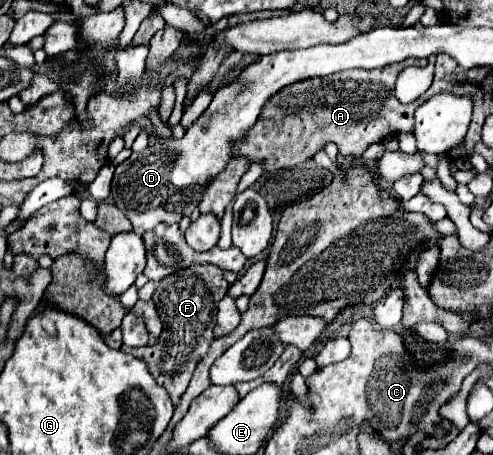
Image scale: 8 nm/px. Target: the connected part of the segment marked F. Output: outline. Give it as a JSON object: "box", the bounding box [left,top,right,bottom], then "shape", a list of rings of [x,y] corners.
{"box":[119,263,229,405],"shape":[[[193,263],[187,269],[167,275],[155,285],[155,293],[153,293],[153,303],[157,305],[157,313],[161,321],[165,323],[165,331],[161,333],[161,339],[155,345],[147,345],[139,349],[131,349],[125,345],[119,347],[121,351],[131,353],[133,357],[147,363],[149,373],[153,375],[157,383],[165,385],[175,405],[179,403],[183,391],[187,389],[197,363],[201,361],[211,341],[215,339],[213,327],[215,327],[217,303],[225,297],[227,289],[229,289],[229,283],[223,277],[223,269],[209,263],[205,265]]]}

